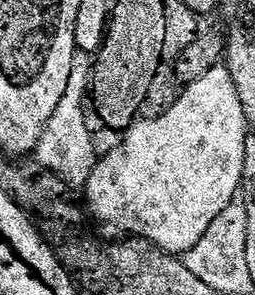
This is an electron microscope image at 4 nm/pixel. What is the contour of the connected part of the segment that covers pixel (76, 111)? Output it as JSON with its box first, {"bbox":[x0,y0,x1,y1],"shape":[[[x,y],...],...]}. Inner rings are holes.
{"bbox":[36,52,100,183],"shape":[[[81,52],[75,53],[72,60],[72,76],[68,88],[64,92],[64,100],[52,112],[52,120],[48,120],[46,131],[42,134],[50,138],[50,146],[38,146],[36,160],[42,169],[51,170],[59,174],[66,182],[73,183],[74,178],[85,179],[96,168],[100,155],[92,149],[95,135],[90,135],[90,126],[86,123],[86,110],[82,107],[82,101],[87,101],[88,87],[92,82],[92,58],[91,55]]]}

